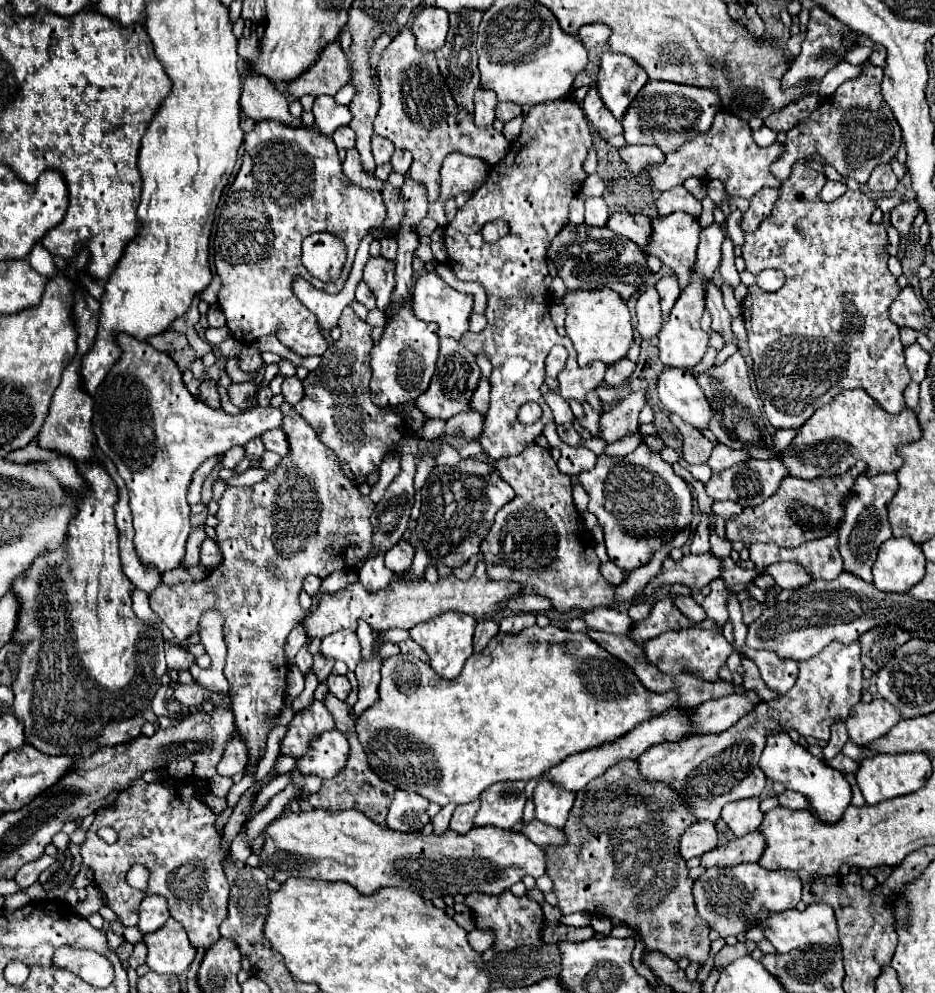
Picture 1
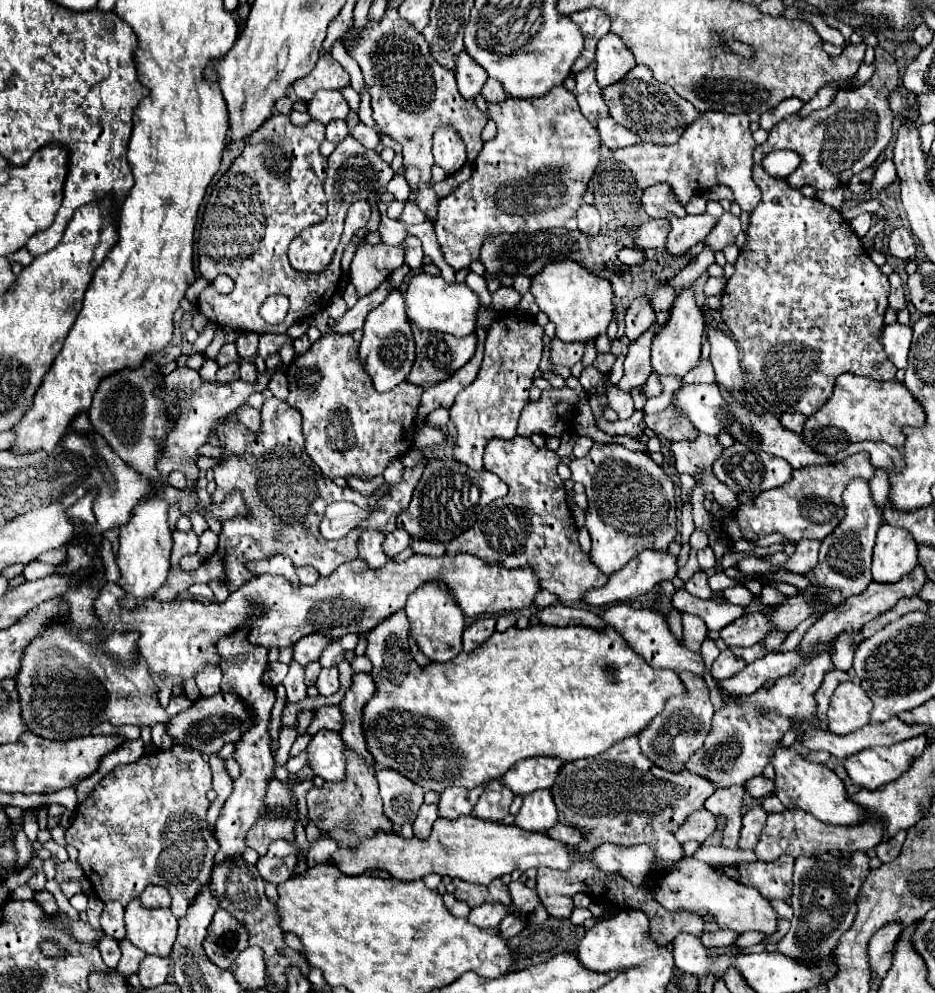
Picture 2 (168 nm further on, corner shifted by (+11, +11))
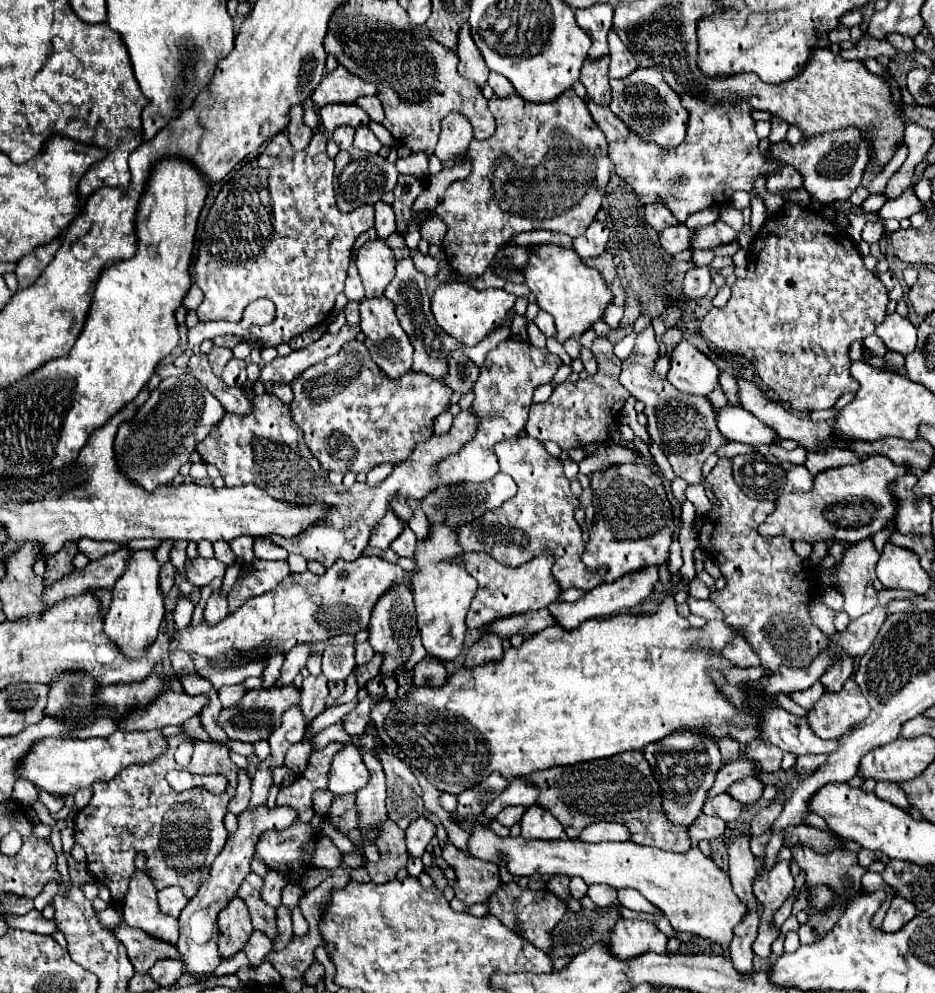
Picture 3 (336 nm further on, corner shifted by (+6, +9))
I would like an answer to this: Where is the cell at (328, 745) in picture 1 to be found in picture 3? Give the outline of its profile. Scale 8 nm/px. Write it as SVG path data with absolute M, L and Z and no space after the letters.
M349 741L341 751L335 753L329 769L329 791L333 795L355 793L369 781L369 771L365 769L357 747Z

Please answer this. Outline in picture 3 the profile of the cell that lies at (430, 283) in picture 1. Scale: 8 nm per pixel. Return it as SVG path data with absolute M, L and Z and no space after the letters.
M445 283L439 285L431 297L431 311L435 315L437 325L455 337L463 345L477 345L485 333L501 325L507 317L507 311L515 305L515 295L505 289L483 289L477 291L469 283Z

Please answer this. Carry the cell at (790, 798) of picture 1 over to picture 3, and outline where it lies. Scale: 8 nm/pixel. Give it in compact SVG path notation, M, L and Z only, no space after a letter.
M745 777L743 781L735 781L729 787L729 795L741 801L743 805L755 803L763 797L763 783L757 777Z

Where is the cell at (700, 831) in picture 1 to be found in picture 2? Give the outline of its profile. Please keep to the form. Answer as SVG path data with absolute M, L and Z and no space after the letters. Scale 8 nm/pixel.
M700 809L682 823L682 827L676 831L676 839L680 843L686 841L704 843L714 833L714 829L716 829L716 815L712 815L706 809Z

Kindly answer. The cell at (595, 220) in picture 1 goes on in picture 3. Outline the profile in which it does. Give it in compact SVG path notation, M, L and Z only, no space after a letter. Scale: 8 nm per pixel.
M593 221L581 237L573 239L573 249L583 259L597 257L607 249L607 239L609 239L609 231L607 231L605 223Z

